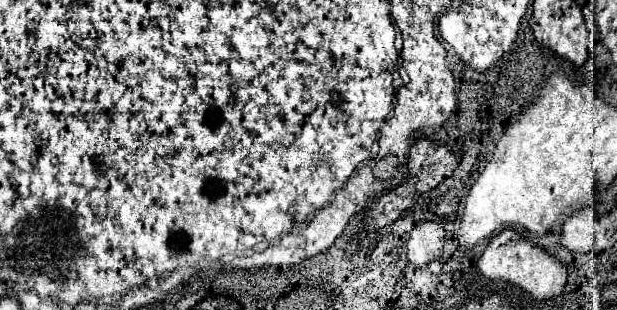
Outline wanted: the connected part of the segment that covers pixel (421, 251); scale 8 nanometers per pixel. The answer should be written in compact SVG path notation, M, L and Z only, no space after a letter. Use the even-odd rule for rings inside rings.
M432 223L428 227L416 225L408 233L408 259L416 267L428 265L430 261L436 261L442 255L442 245L444 245L444 229L438 223Z

